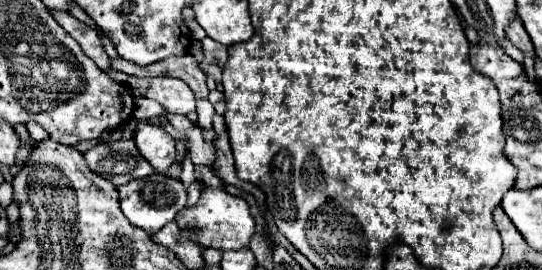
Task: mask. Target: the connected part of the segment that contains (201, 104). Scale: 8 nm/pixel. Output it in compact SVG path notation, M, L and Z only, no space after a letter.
M197 97L197 115L199 115L199 119L197 119L197 125L203 129L203 131L207 131L207 129L211 129L213 125L211 125L211 119L213 119L213 115L215 115L215 109L213 109L213 105L207 101L207 99L201 99L201 97Z

